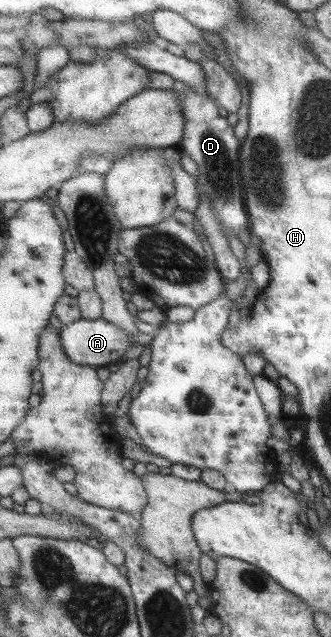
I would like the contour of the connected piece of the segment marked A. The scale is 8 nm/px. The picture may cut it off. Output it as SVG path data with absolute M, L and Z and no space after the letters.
M103 317L95 320L77 319L68 326L64 326L60 334L60 341L64 353L75 363L80 365L103 367L110 362L121 361L121 355L127 348L131 348L134 340L131 333L107 322Z

